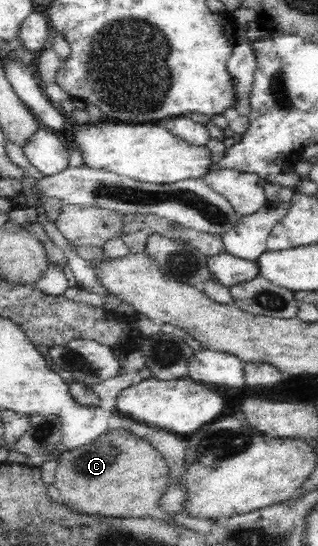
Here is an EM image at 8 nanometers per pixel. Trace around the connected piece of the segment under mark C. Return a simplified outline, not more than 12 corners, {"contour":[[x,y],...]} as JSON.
{"contour":[[115,427],[57,458],[61,503],[146,517],[164,457]]}

